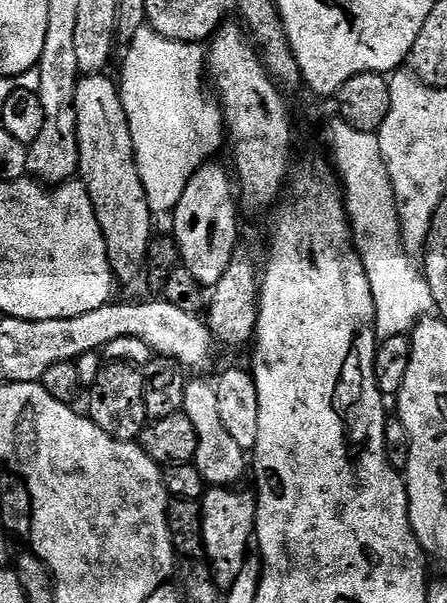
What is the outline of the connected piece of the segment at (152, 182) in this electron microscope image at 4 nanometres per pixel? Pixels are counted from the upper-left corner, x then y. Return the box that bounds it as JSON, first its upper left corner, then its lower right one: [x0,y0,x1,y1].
[119,26,223,214]

